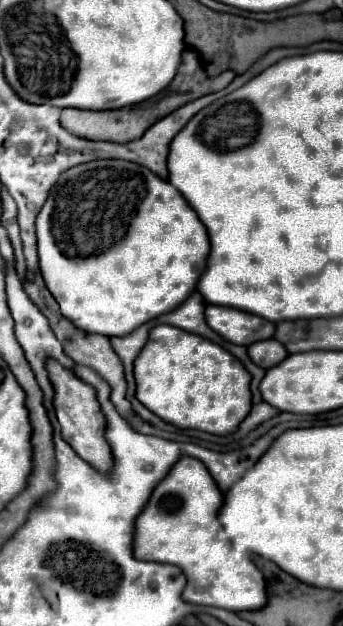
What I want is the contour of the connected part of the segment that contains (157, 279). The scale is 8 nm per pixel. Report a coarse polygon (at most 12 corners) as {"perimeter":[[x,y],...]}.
{"perimeter":[[145,166],[63,172],[39,268],[79,330],[179,308],[203,222]]}

